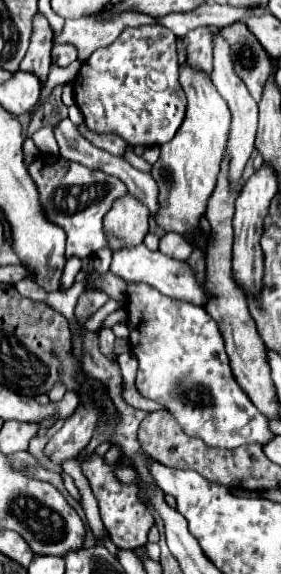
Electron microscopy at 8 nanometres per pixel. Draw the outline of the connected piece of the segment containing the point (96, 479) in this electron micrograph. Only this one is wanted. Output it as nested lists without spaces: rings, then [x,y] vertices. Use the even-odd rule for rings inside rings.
[[[91,455],[85,463],[83,463],[83,475],[89,479],[91,491],[99,503],[99,511],[101,511],[101,519],[105,523],[105,529],[109,533],[109,539],[119,547],[119,549],[139,549],[147,543],[147,533],[153,525],[153,515],[147,509],[145,503],[141,503],[139,499],[139,489],[125,487],[119,485],[119,481],[115,481],[115,475],[111,473],[113,465],[105,465],[105,461],[97,455]]]

